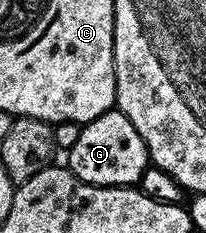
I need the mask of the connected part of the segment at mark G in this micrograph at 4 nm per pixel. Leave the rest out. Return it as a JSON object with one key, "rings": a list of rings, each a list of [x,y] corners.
{"rings":[[[104,112],[82,127],[75,146],[67,149],[67,167],[85,184],[98,184],[104,188],[124,188],[140,185],[141,175],[150,167],[149,151],[139,138],[139,130],[121,112]]]}

